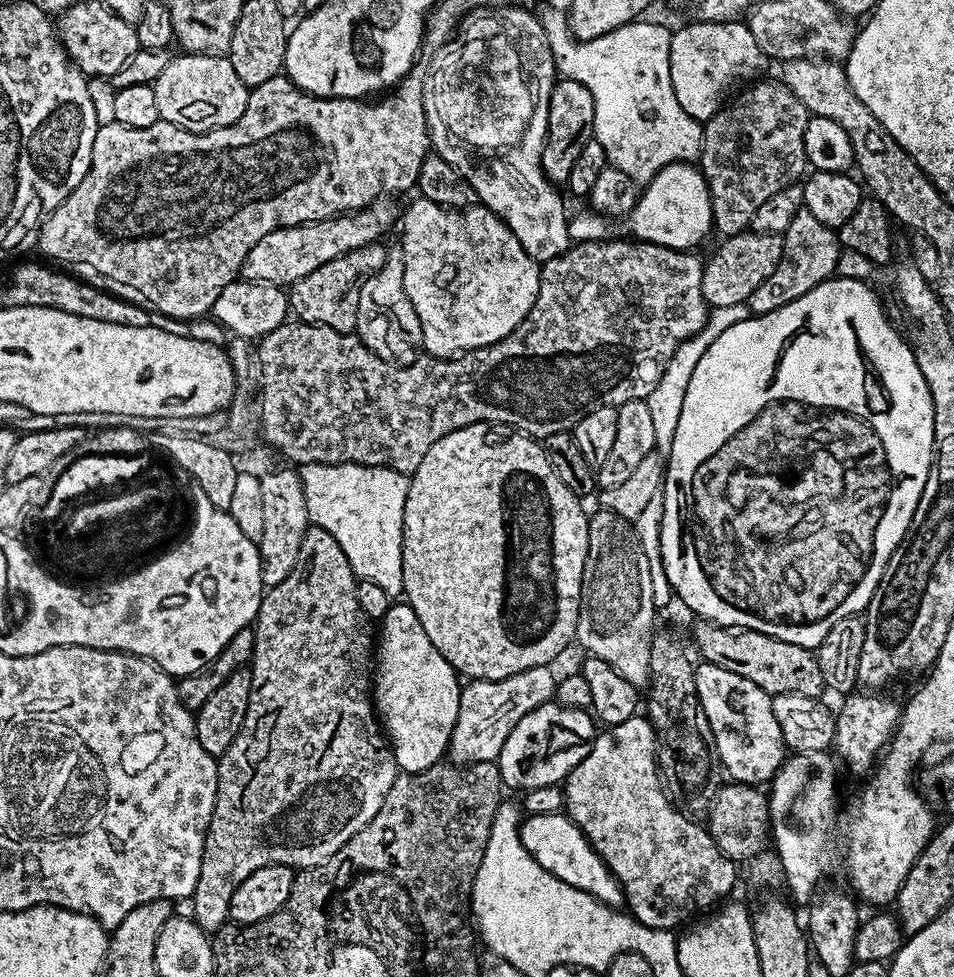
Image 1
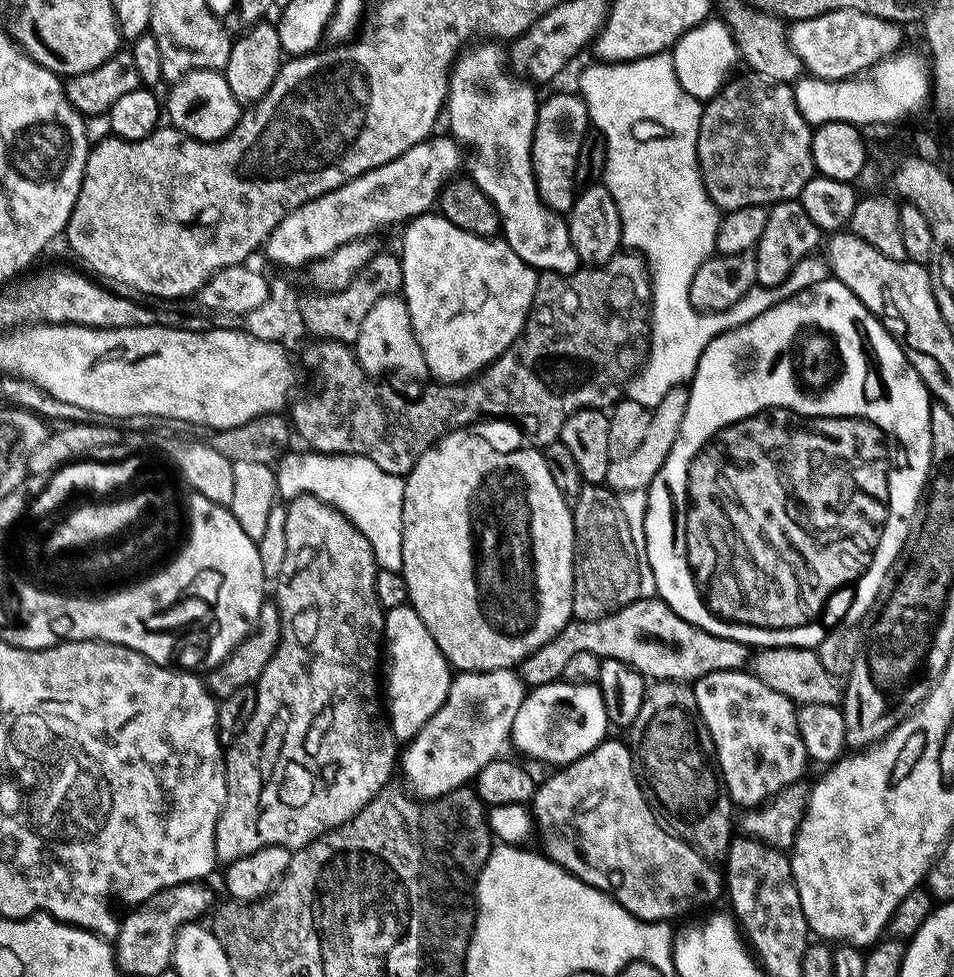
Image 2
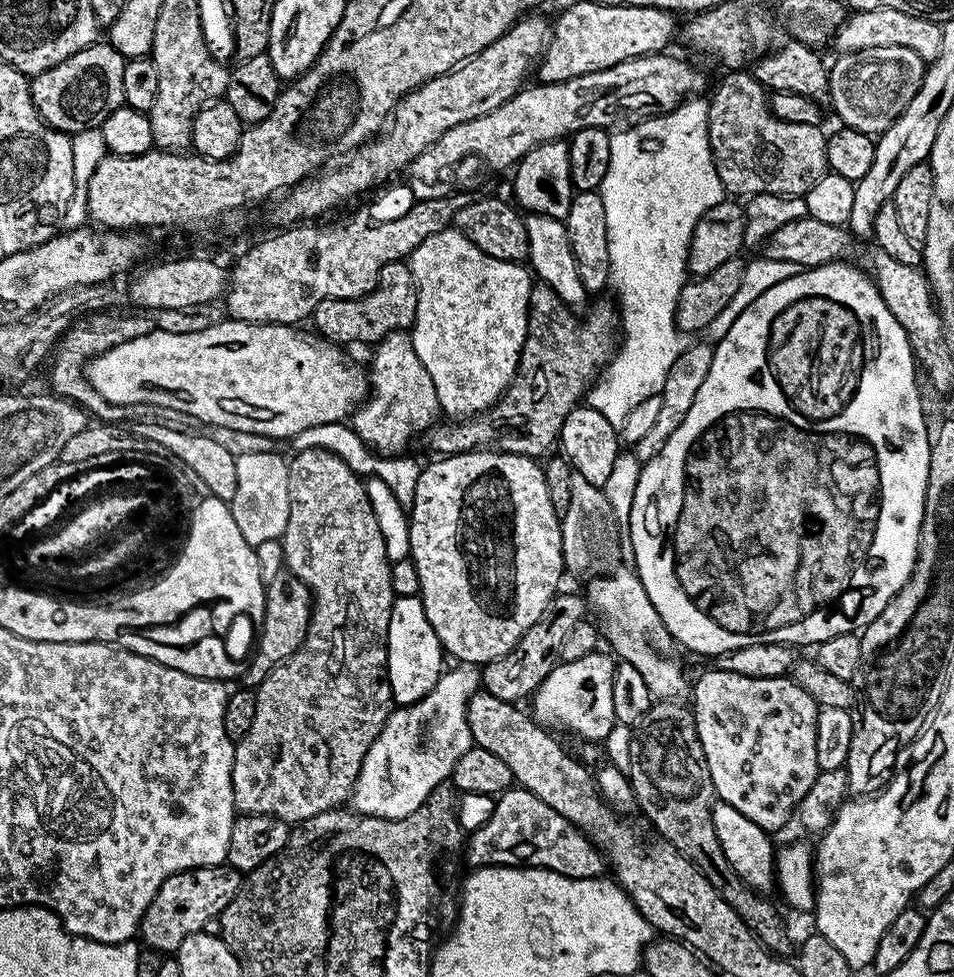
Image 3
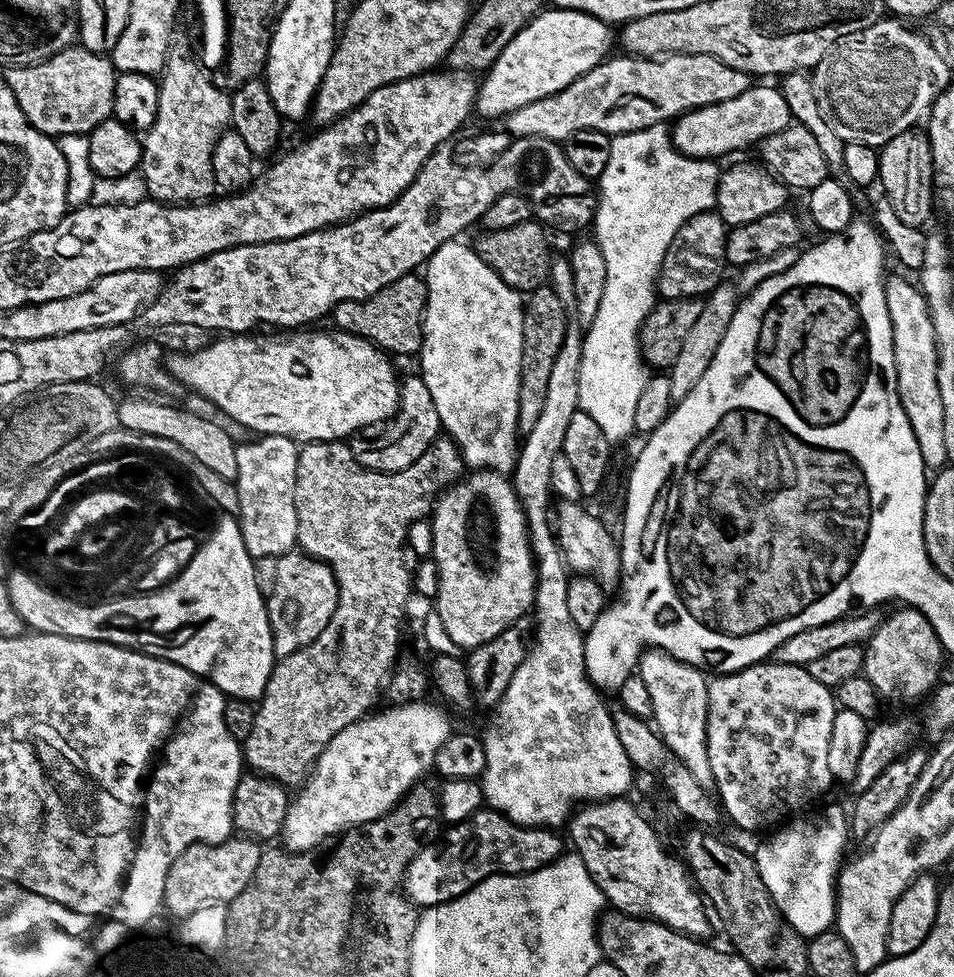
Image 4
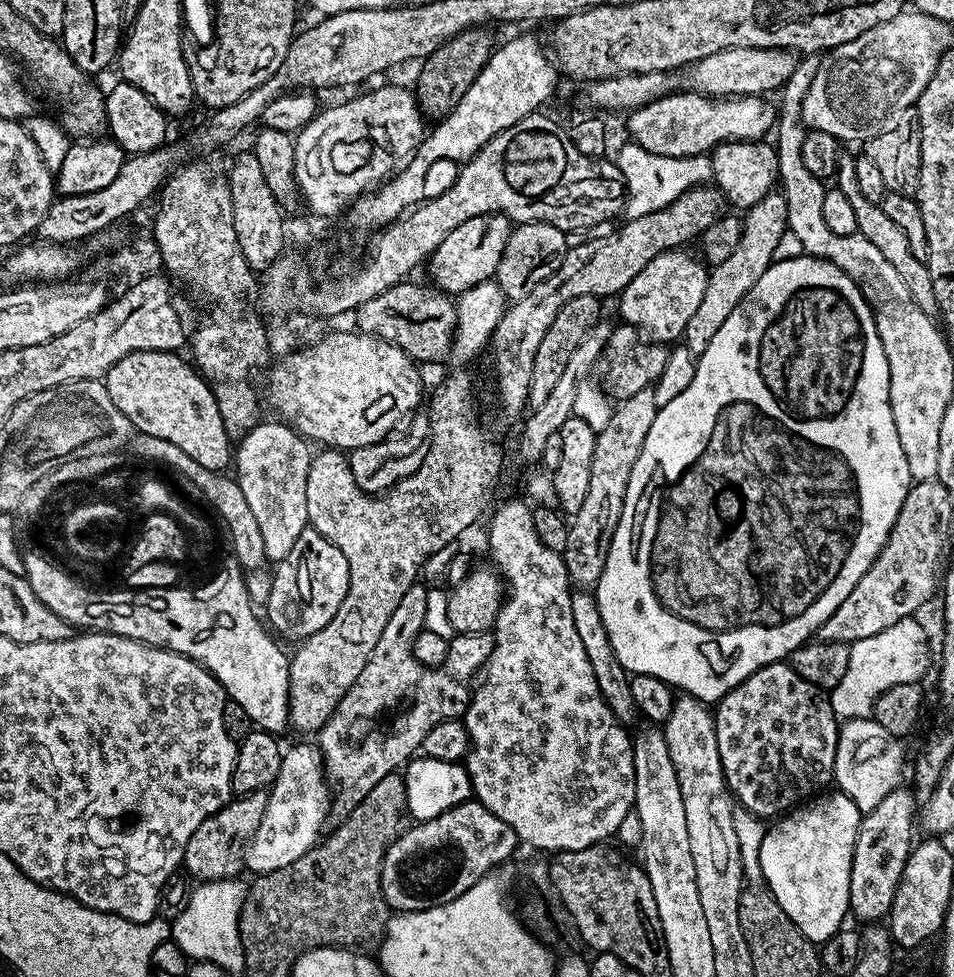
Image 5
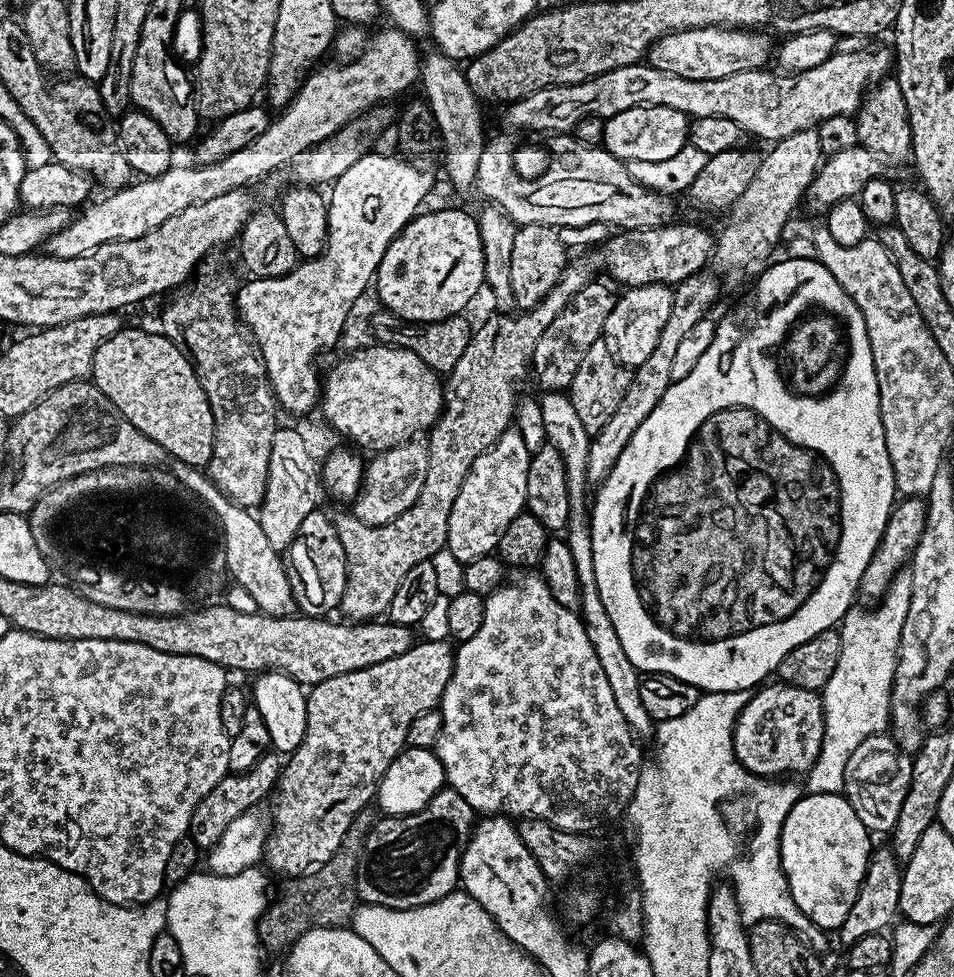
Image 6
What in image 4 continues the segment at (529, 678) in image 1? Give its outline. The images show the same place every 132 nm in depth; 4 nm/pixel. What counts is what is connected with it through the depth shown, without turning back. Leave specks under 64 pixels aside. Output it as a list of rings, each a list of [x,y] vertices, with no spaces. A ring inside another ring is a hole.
[[[424,698],[409,700],[388,706],[392,708],[385,712],[373,711],[358,723],[346,726],[346,730],[334,734],[297,791],[301,792],[291,797],[282,833],[282,844],[287,851],[308,852],[311,848],[319,848],[329,838],[339,836],[346,828],[384,816],[412,791],[412,787],[427,773],[424,771],[432,768],[438,746],[442,746],[442,742],[446,742],[446,738],[454,731],[454,725],[448,721],[447,714],[438,705],[427,704],[426,701]]]

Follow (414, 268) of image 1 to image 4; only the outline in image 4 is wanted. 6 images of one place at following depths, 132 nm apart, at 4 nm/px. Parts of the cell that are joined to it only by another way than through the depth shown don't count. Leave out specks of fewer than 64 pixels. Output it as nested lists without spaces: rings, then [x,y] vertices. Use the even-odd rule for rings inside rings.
[[[459,239],[446,242],[442,246],[438,246],[438,250],[434,250],[434,254],[428,258],[428,263],[423,265],[422,275],[425,284],[428,286],[428,301],[424,307],[424,341],[420,347],[418,353],[418,361],[420,360],[420,369],[418,369],[418,375],[425,380],[425,384],[430,395],[434,398],[435,409],[438,412],[438,418],[440,419],[441,429],[449,437],[455,440],[457,447],[460,448],[460,453],[463,456],[465,465],[472,470],[491,470],[493,472],[502,472],[505,474],[511,473],[512,469],[516,466],[516,458],[518,455],[518,398],[520,397],[520,371],[522,370],[522,322],[524,321],[524,300],[521,293],[517,292],[515,288],[511,288],[506,282],[502,282],[502,278],[498,278],[498,274],[482,259],[480,255],[476,253],[475,247],[469,246],[468,248],[464,244],[460,244]]]

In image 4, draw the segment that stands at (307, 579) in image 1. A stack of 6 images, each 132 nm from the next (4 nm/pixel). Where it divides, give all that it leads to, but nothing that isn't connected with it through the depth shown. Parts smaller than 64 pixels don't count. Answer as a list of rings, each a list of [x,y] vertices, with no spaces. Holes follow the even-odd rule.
[[[448,436],[435,438],[416,461],[408,465],[408,467],[395,471],[376,471],[364,468],[356,460],[356,452],[353,449],[348,449],[346,445],[347,443],[338,440],[317,440],[305,443],[300,448],[298,470],[296,471],[296,489],[294,490],[296,509],[298,510],[296,543],[309,556],[315,556],[317,560],[323,560],[324,563],[332,567],[332,573],[338,582],[338,606],[334,610],[330,622],[326,622],[326,630],[322,630],[322,634],[318,634],[318,638],[314,638],[314,642],[302,646],[302,650],[298,650],[294,654],[279,657],[276,663],[273,664],[272,673],[266,682],[266,690],[256,704],[256,717],[254,718],[254,726],[250,729],[250,738],[246,738],[242,742],[242,756],[247,767],[249,764],[252,767],[249,769],[253,773],[269,776],[271,780],[276,780],[279,784],[285,786],[293,786],[292,784],[296,784],[295,786],[303,785],[308,773],[312,771],[316,759],[322,754],[324,747],[334,738],[334,734],[338,734],[340,730],[346,730],[346,726],[363,720],[377,707],[376,699],[382,696],[385,691],[394,671],[394,665],[397,663],[396,651],[400,648],[400,623],[404,620],[404,607],[408,604],[408,595],[413,595],[414,592],[414,580],[410,575],[410,568],[408,572],[407,566],[404,565],[408,527],[414,522],[425,519],[431,513],[437,496],[445,488],[449,488],[449,486],[461,479],[466,470],[460,448],[457,447],[455,440]]]

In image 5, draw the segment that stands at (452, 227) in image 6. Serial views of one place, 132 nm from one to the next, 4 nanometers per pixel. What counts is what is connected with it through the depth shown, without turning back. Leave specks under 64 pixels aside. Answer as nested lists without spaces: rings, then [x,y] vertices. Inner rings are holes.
[[[499,214],[470,218],[462,222],[462,226],[454,226],[446,242],[442,242],[442,246],[435,248],[431,254],[431,283],[444,294],[459,294],[479,284],[489,283],[496,275],[502,250],[506,250],[513,227],[513,221]]]

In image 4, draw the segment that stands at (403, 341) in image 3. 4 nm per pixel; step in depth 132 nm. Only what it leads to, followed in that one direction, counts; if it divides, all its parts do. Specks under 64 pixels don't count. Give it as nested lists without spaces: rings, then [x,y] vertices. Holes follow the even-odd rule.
[[[418,374],[403,377],[400,383],[399,406],[391,419],[390,426],[396,430],[406,430],[396,440],[386,432],[379,436],[380,444],[368,448],[359,449],[356,452],[356,460],[364,468],[376,471],[395,471],[412,464],[423,454],[441,433],[440,419],[435,409],[434,398],[427,389],[425,380]]]

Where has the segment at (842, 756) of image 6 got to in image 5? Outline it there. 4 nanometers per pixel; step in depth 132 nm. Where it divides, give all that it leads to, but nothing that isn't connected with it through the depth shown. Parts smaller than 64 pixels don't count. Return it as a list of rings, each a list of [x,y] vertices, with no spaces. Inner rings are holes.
[[[915,615],[902,618],[902,622],[894,622],[882,630],[882,634],[874,634],[874,638],[862,638],[855,640],[850,646],[850,666],[842,682],[830,690],[832,709],[837,721],[866,720],[872,716],[876,700],[883,692],[890,690],[890,686],[902,686],[903,684],[920,684],[923,676],[927,674],[928,667],[934,664],[934,648],[928,645],[928,632],[916,621]]]

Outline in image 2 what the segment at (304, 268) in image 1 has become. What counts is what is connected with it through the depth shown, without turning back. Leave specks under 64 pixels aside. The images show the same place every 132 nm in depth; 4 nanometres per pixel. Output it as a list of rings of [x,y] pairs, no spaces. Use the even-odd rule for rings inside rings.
[[[433,134],[428,139],[410,146],[406,154],[398,154],[390,162],[382,166],[374,166],[374,170],[366,170],[358,174],[350,182],[298,206],[278,226],[262,245],[262,252],[265,252],[276,264],[281,264],[284,268],[300,268],[312,263],[314,260],[320,260],[326,254],[338,250],[338,246],[346,246],[346,242],[354,242],[365,238],[375,237],[379,228],[384,228],[387,224],[400,224],[433,211],[434,205],[440,199],[440,192],[445,184],[449,183],[457,175],[460,167],[462,169],[466,164],[466,152],[459,140],[451,135]]]

